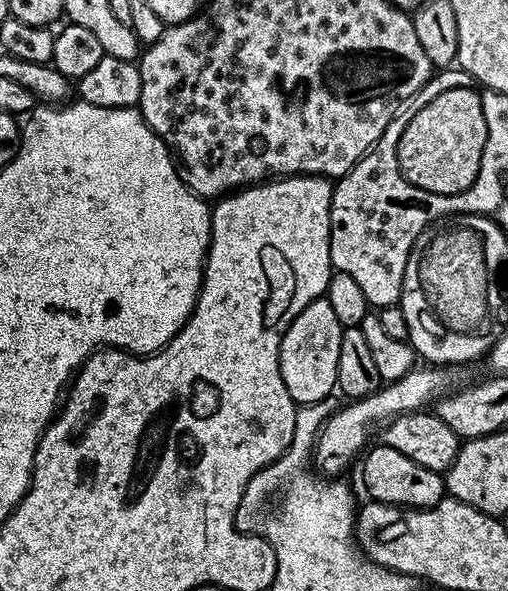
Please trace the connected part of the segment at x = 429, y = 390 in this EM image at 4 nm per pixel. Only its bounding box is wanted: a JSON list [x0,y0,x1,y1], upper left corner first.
[315,368,450,476]

